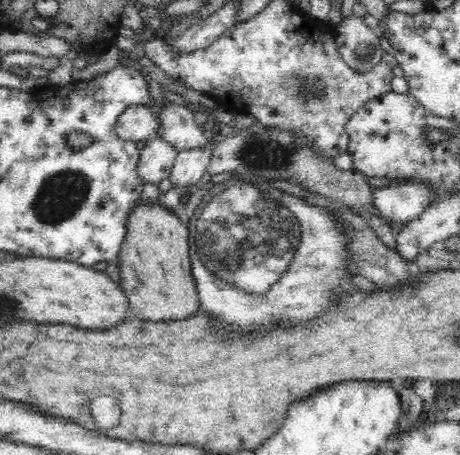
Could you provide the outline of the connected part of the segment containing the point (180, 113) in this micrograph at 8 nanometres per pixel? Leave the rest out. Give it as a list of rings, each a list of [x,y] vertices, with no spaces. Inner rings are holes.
[[[168,104],[158,113],[159,125],[156,135],[169,142],[176,150],[182,152],[210,147],[213,152],[215,143],[207,140],[204,129],[196,123],[194,111],[182,105]]]

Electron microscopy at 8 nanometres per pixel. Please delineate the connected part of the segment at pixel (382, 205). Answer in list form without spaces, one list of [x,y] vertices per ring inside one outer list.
[[[410,180],[377,188],[371,204],[393,228],[413,221],[435,200],[435,190]]]

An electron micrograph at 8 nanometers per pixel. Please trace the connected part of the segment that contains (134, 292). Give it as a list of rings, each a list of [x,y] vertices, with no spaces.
[[[141,200],[138,206],[133,206],[126,220],[126,238],[116,258],[121,276],[119,285],[128,296],[132,317],[151,322],[165,321],[168,323],[176,319],[194,317],[200,312],[200,298],[194,284],[194,275],[192,275],[188,238],[188,226],[178,218],[173,210],[159,205],[158,202],[148,205]]]

